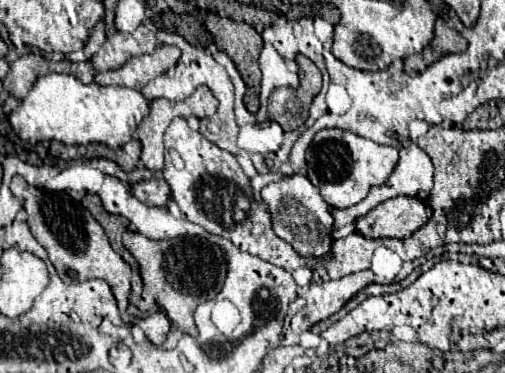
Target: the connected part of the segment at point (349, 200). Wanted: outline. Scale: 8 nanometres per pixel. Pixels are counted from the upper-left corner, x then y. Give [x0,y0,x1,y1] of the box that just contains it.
[306,130,398,208]

